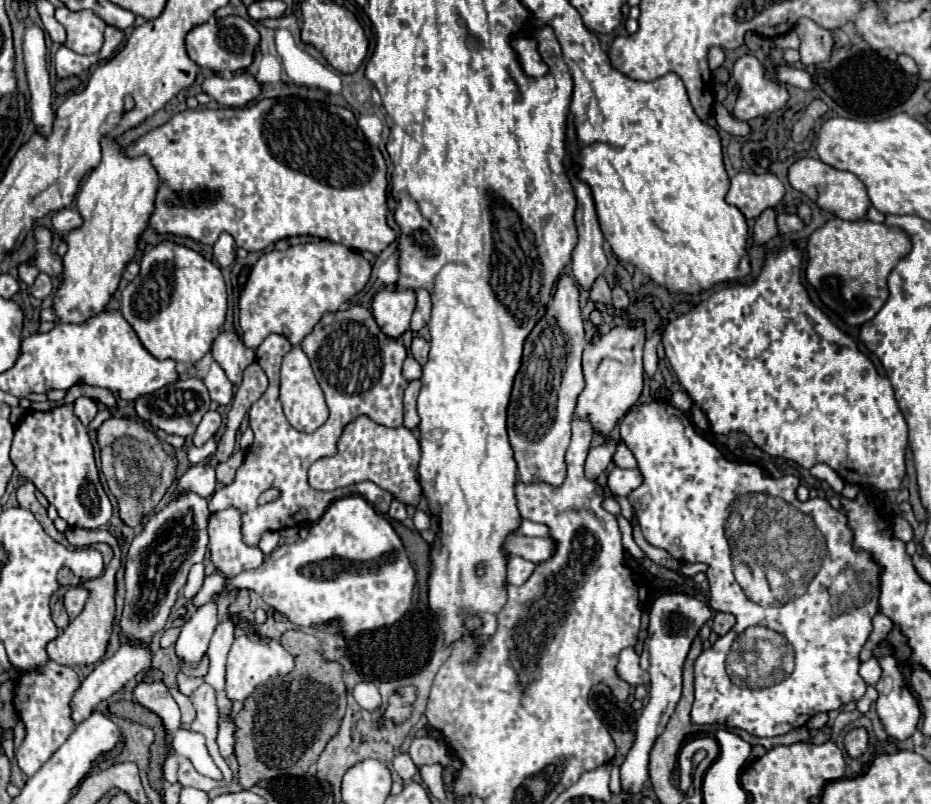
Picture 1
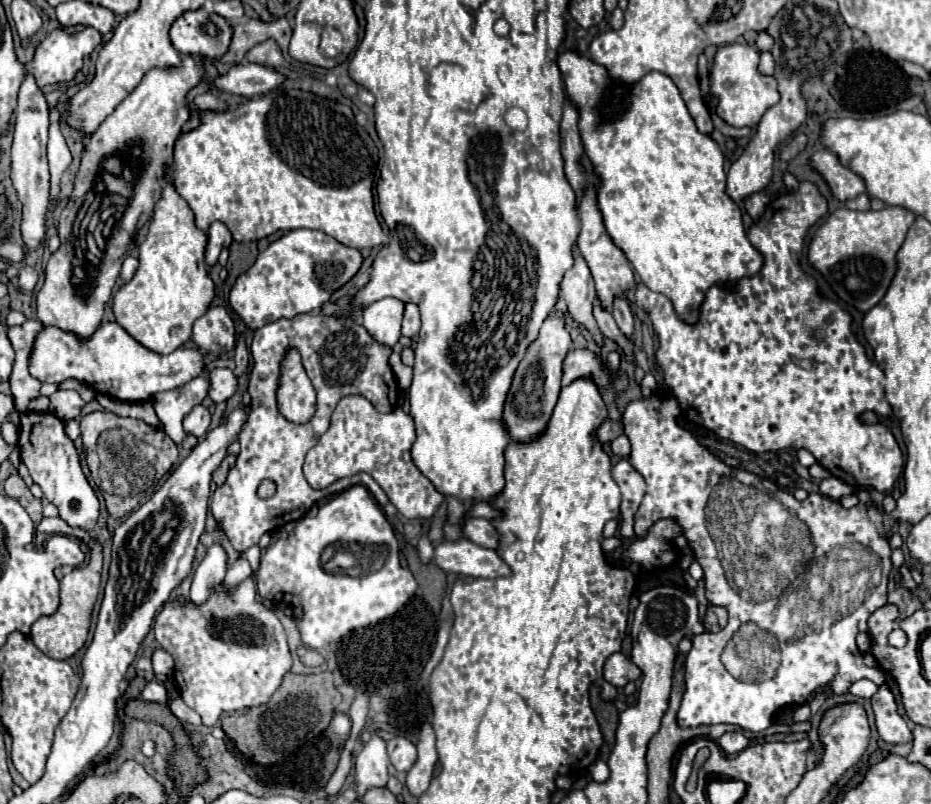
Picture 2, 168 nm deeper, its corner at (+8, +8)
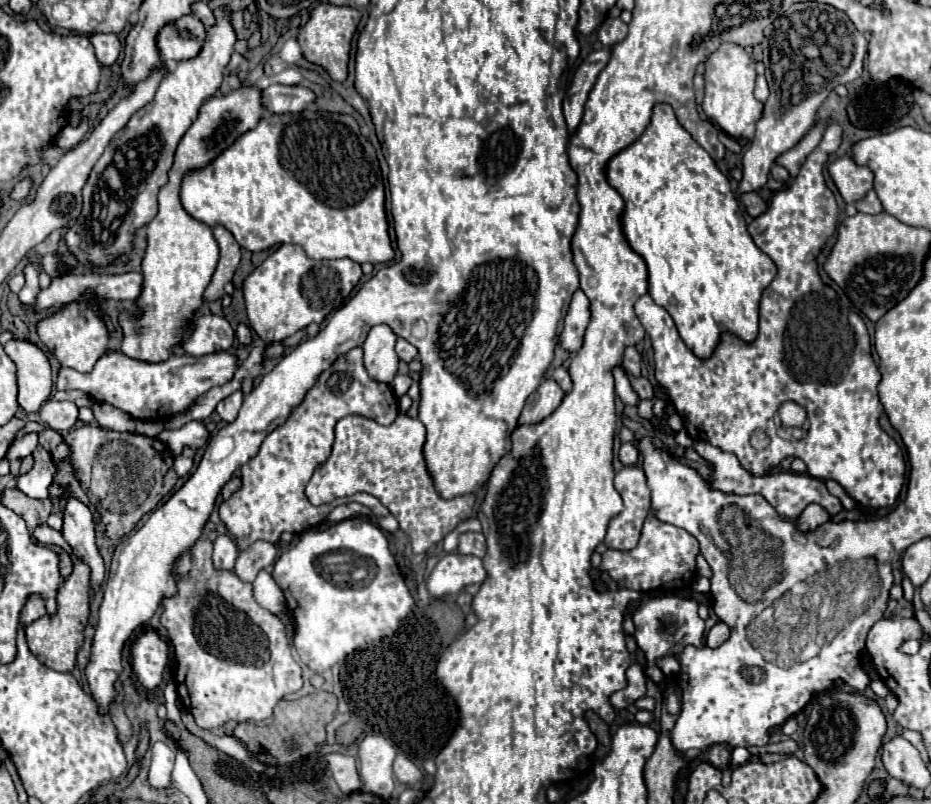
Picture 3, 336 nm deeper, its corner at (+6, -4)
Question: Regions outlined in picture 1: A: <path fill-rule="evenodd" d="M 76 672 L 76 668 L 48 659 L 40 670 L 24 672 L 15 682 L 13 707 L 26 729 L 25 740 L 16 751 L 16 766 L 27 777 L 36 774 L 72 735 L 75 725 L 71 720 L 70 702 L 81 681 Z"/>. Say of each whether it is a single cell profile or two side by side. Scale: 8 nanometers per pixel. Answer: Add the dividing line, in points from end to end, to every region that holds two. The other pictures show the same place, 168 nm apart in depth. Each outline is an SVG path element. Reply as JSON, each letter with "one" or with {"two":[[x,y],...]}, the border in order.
{"A":"one"}

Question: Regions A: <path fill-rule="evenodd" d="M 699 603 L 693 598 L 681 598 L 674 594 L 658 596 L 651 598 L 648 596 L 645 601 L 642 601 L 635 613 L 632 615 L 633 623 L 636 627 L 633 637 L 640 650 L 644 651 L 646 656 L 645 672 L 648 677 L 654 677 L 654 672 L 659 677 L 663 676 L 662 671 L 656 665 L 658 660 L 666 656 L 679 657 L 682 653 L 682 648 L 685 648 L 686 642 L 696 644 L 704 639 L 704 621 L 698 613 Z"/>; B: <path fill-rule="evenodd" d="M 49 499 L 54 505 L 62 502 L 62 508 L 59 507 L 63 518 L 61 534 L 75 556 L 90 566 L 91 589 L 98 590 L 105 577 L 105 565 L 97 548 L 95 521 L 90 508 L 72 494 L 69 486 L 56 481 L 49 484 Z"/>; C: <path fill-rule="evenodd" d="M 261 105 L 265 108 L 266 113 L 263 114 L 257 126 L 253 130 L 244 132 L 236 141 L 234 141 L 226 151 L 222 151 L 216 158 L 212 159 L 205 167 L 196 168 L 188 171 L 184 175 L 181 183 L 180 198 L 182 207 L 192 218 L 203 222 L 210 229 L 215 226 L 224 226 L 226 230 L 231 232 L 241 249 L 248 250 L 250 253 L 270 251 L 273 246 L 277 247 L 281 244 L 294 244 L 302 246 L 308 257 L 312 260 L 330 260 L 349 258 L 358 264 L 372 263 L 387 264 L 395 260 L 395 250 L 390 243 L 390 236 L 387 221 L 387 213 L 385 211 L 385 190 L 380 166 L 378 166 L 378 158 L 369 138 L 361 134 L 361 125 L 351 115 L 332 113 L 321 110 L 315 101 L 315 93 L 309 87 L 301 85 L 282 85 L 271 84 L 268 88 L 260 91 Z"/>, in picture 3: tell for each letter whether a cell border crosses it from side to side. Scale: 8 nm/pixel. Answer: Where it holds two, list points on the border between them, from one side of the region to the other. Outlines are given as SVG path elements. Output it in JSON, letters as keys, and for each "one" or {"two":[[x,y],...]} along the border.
{"A":"one","B":"one","C":{"two":[[313,102],[295,112],[266,112]]}}

